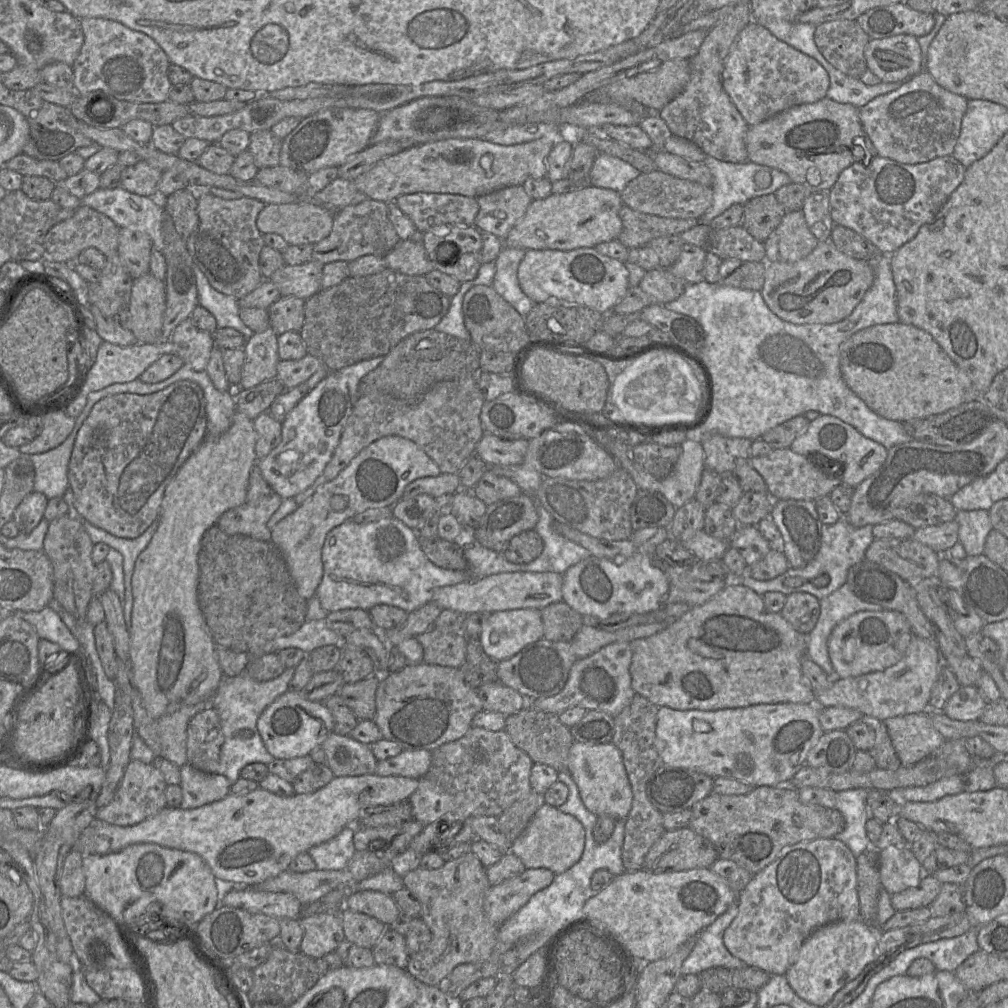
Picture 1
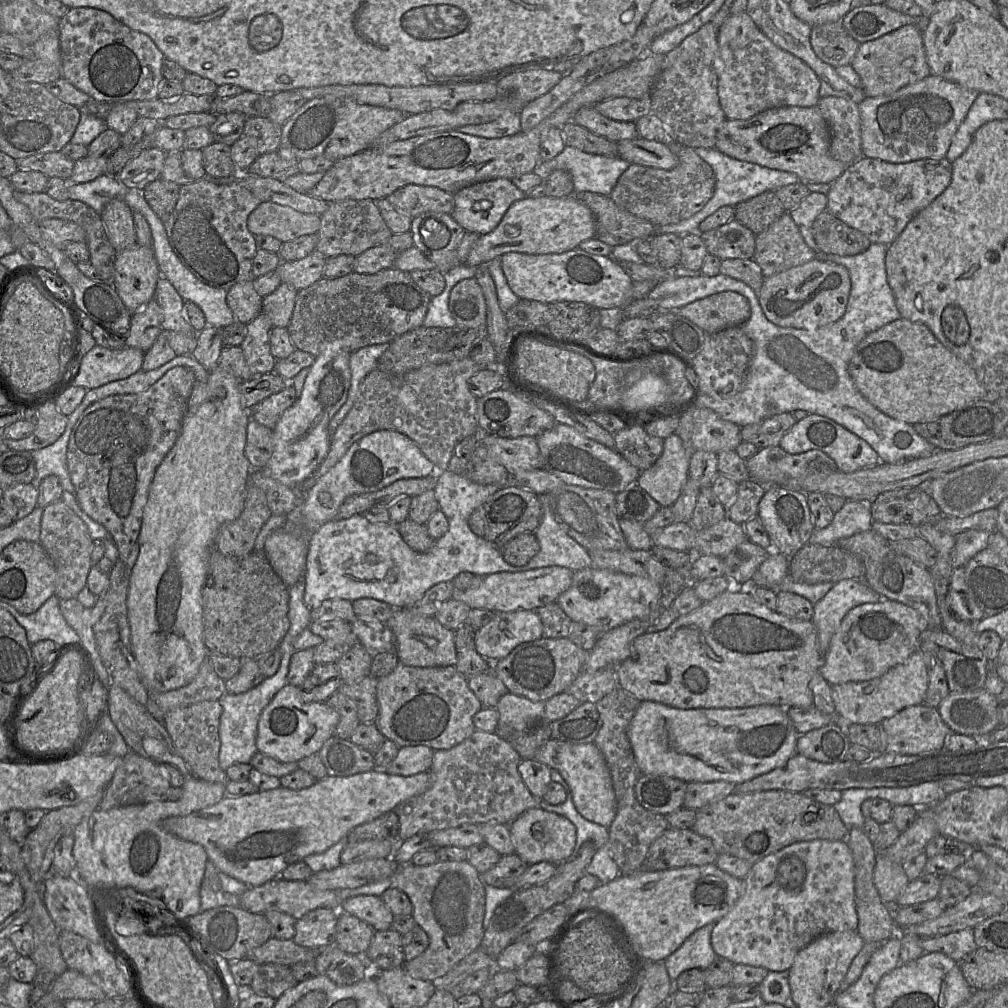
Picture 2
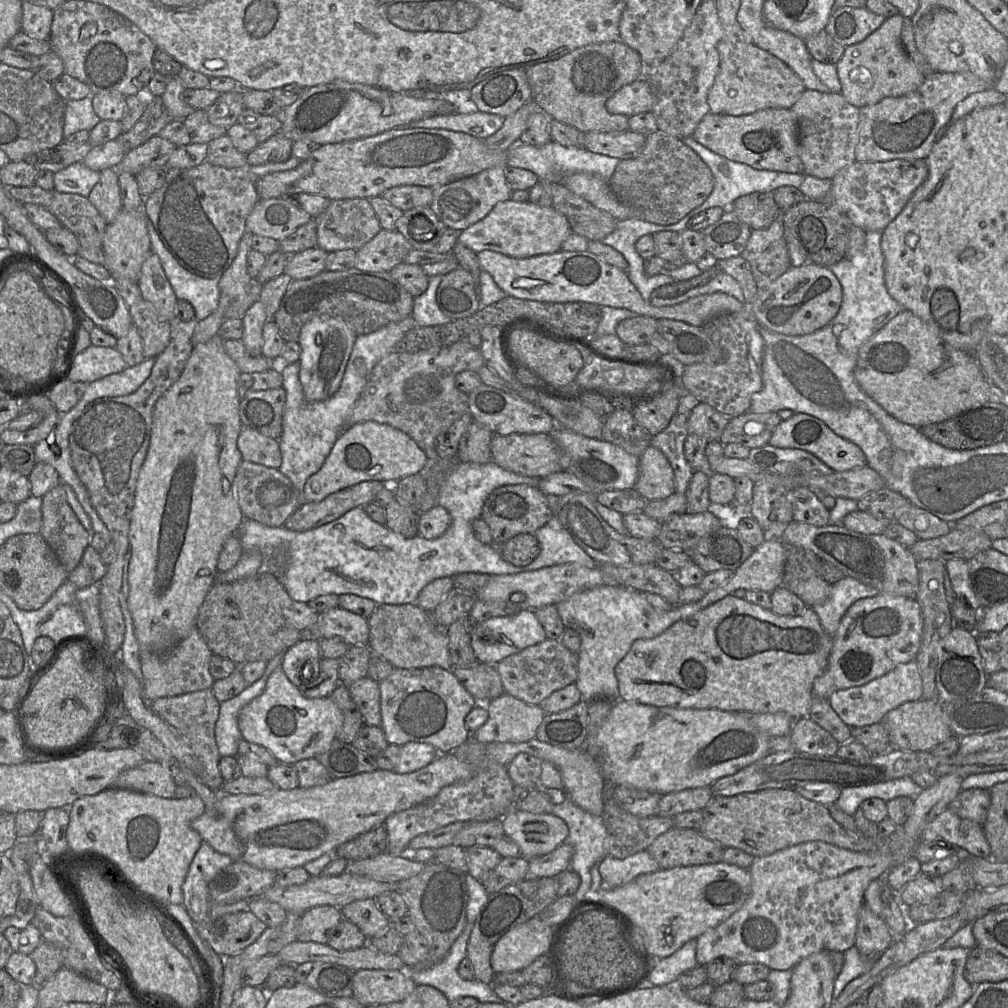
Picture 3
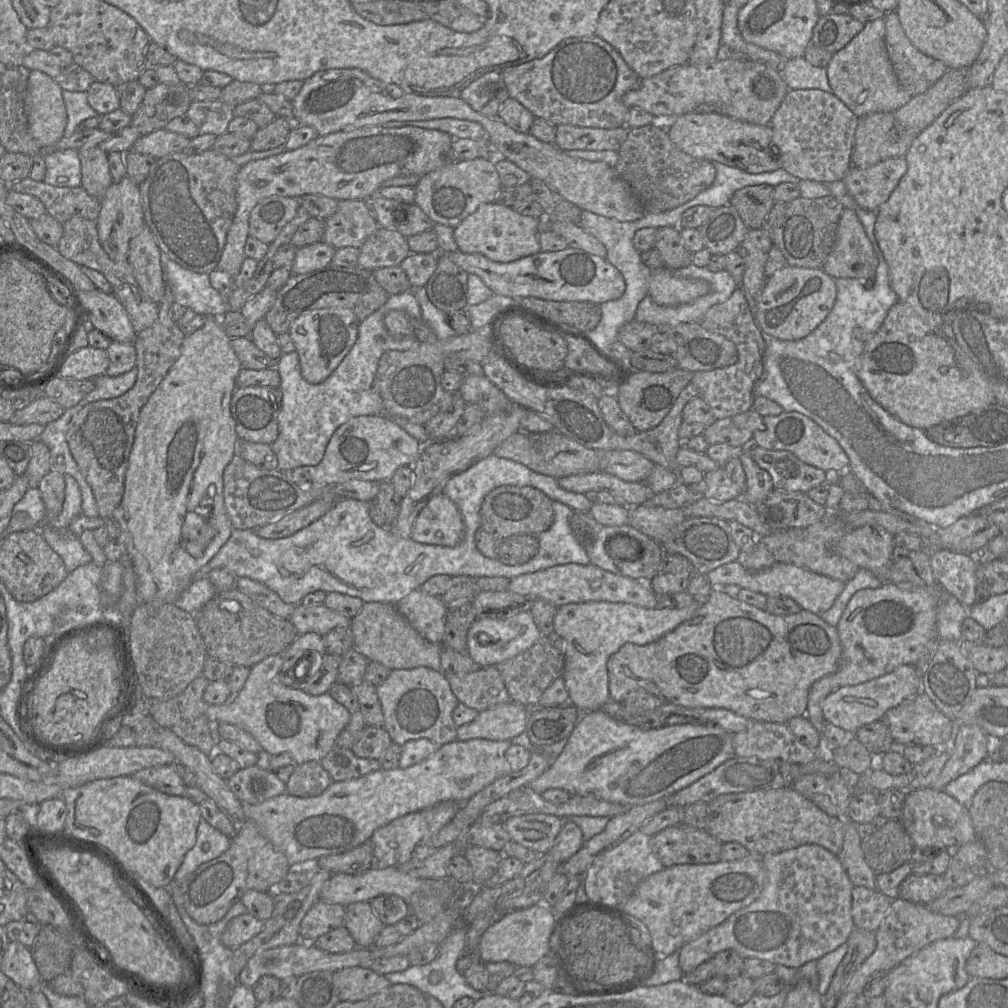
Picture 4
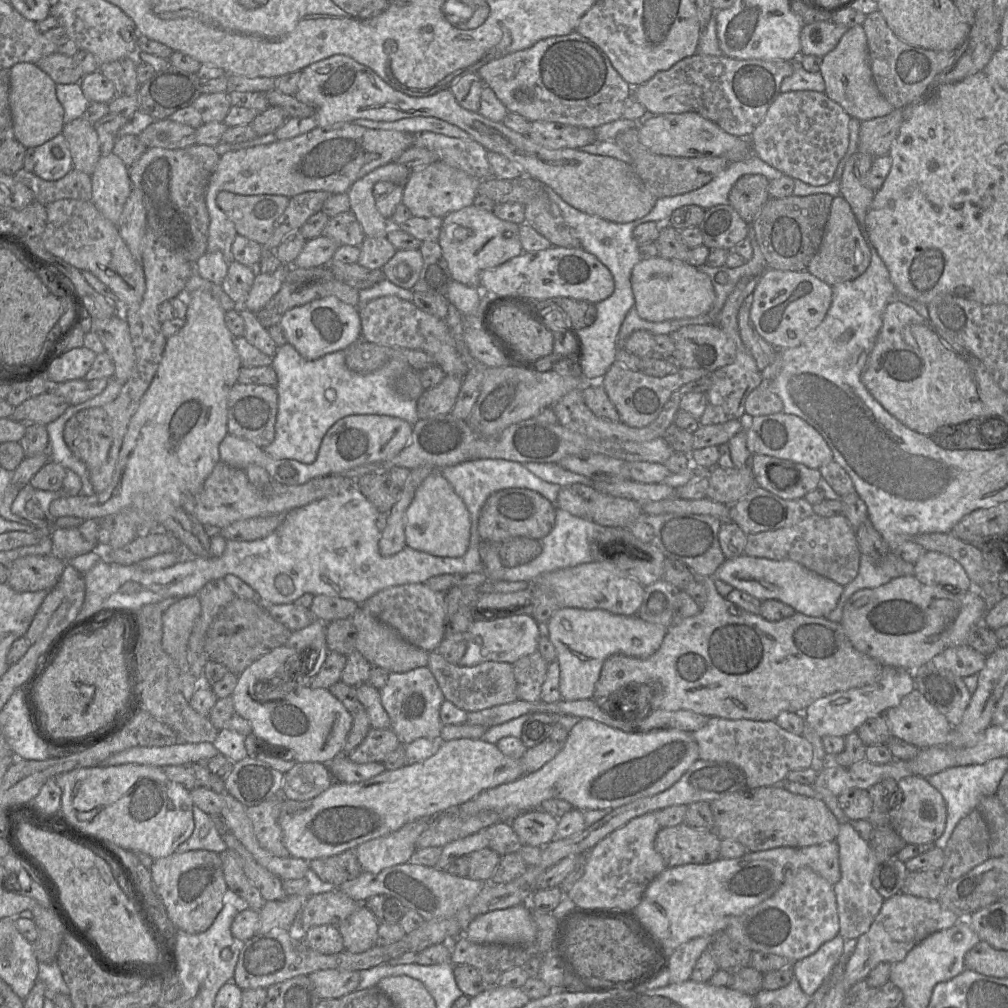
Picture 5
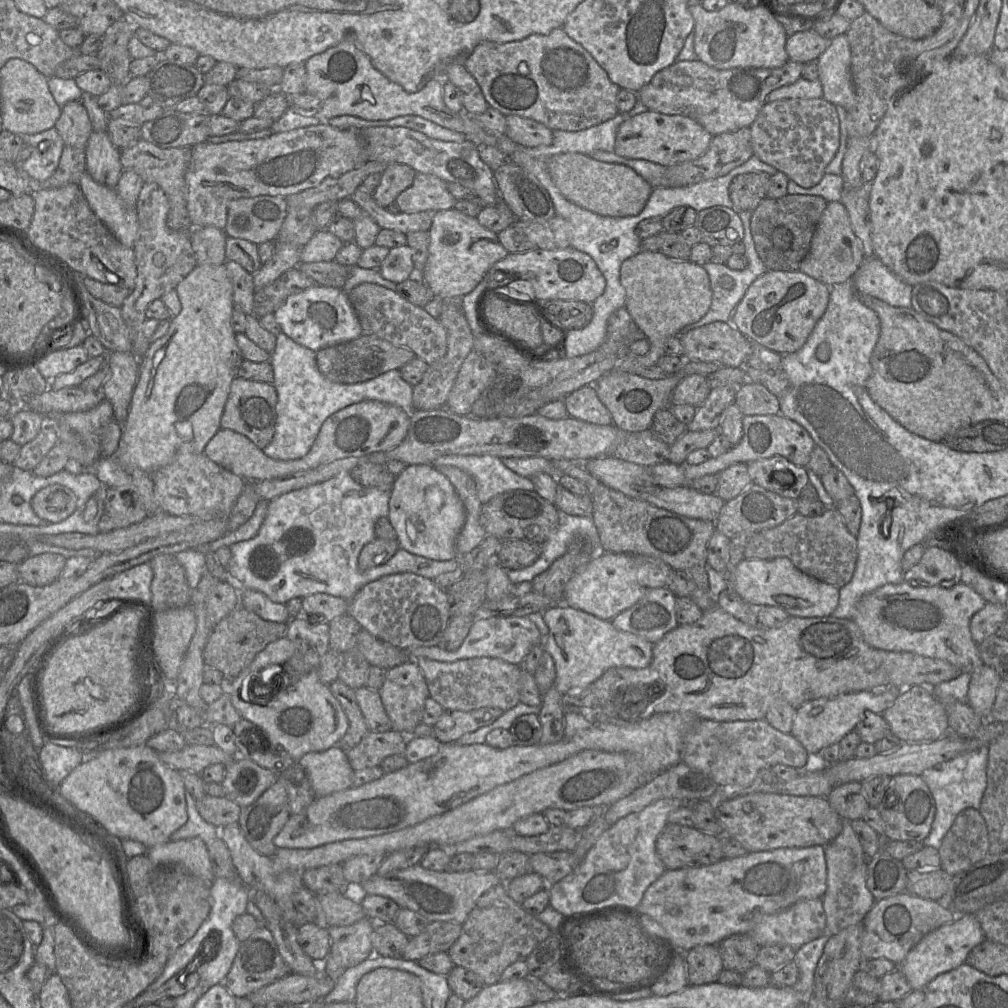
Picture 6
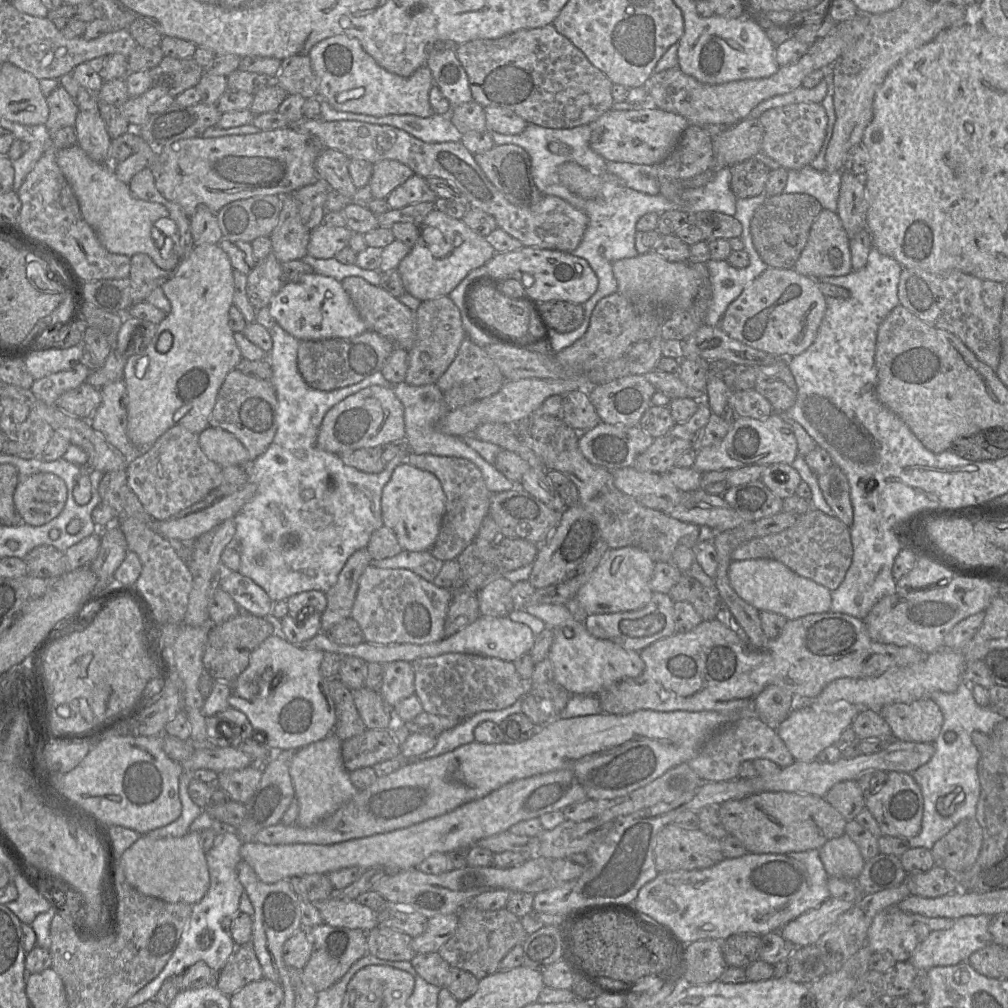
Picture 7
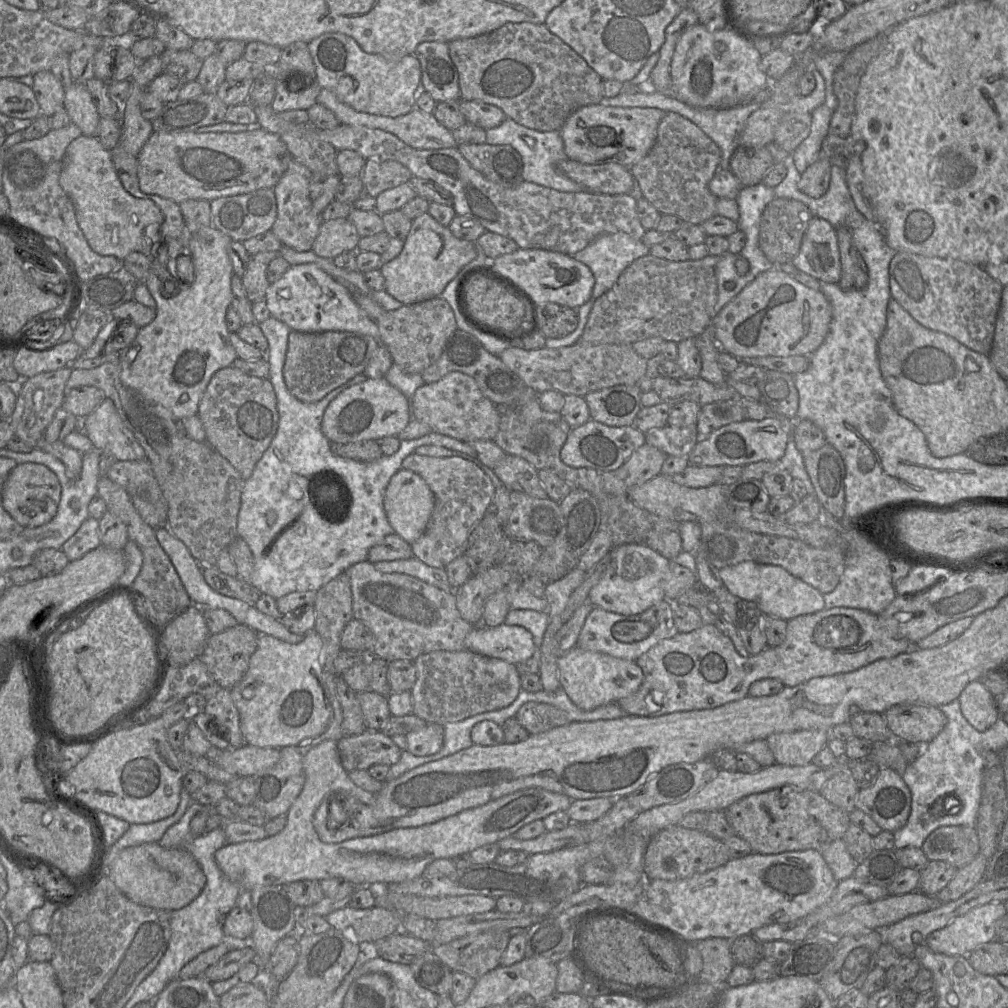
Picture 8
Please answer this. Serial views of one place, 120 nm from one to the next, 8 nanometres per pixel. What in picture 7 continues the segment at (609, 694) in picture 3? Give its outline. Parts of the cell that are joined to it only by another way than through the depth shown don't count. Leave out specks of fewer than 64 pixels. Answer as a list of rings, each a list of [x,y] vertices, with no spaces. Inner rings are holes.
[[[530,605],[525,609],[541,619],[554,631],[548,658],[552,663],[554,681],[571,695],[597,696],[603,689],[626,678],[639,677],[645,670],[640,652],[626,650],[609,640],[591,635],[583,622],[577,621],[562,605]]]

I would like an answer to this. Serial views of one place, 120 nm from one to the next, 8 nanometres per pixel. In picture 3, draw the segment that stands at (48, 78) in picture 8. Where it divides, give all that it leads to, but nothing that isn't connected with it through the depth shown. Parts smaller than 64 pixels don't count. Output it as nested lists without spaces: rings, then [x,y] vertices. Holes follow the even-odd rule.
[[[108,168],[99,174],[99,181],[89,193],[88,199],[108,224],[123,209],[118,171],[115,168]]]

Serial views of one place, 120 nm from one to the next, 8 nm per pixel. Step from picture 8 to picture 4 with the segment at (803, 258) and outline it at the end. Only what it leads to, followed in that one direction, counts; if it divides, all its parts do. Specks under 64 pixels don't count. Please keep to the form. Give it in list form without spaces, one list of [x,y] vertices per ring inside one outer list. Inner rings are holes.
[[[844,208],[838,222],[836,242],[823,271],[833,279],[872,281],[877,265],[877,256],[856,212]]]

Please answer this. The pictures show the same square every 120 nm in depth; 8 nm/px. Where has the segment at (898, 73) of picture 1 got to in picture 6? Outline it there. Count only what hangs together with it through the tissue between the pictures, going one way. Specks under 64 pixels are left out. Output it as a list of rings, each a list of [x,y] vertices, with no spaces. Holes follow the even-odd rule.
[[[846,33],[831,40],[818,60],[818,79],[823,87],[823,98],[850,111],[856,106],[856,93],[851,77],[851,50]]]

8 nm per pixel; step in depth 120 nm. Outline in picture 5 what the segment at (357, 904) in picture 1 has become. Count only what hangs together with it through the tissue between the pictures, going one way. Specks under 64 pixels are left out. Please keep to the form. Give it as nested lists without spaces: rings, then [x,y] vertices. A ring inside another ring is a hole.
[[[364,905],[359,907],[340,925],[338,929],[344,942],[344,951],[358,954],[376,945],[380,922]]]

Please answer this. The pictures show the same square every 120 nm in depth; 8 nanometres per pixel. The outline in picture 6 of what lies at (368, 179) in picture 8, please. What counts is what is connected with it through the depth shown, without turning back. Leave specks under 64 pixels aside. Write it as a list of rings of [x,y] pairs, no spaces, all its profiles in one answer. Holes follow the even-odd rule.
[[[405,164],[387,165],[381,173],[380,183],[371,197],[385,209],[395,202],[400,193],[412,185],[416,173],[413,168]]]

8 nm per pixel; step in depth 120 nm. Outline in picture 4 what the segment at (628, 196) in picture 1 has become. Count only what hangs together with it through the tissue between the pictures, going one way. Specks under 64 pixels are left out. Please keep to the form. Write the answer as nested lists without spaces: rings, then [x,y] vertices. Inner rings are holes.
[[[650,124],[629,129],[625,142],[617,152],[618,161],[615,170],[617,174],[630,185],[646,213],[662,213],[672,210],[709,188],[715,180],[716,169],[712,162],[694,158],[681,151],[671,141],[664,126],[654,126]]]

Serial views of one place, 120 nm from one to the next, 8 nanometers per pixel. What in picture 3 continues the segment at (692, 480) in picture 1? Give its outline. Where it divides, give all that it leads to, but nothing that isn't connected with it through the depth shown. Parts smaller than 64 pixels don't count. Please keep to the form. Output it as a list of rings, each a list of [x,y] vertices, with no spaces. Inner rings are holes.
[[[649,446],[639,457],[639,476],[634,489],[647,501],[661,500],[675,492],[673,468],[666,456]]]

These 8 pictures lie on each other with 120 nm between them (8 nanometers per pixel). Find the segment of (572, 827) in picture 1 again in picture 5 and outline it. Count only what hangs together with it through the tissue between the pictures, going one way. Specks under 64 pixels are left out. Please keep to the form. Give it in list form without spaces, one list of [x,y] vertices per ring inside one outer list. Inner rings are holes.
[[[536,809],[519,814],[510,824],[522,845],[543,847],[556,837],[558,818]]]

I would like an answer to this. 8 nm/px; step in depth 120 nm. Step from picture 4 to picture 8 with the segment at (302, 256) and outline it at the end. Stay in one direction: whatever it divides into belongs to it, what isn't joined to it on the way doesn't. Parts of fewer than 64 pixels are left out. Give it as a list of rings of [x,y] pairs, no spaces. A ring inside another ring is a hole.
[[[348,218],[323,221],[312,246],[319,257],[334,259],[342,252],[358,247],[360,236]]]

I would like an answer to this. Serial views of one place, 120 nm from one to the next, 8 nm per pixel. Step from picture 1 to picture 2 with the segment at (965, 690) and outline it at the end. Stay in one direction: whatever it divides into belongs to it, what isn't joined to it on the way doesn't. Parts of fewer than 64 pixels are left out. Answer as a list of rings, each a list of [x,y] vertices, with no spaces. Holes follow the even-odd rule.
[[[984,687],[962,693],[950,693],[940,702],[938,712],[951,733],[983,736],[1001,726],[997,697]]]

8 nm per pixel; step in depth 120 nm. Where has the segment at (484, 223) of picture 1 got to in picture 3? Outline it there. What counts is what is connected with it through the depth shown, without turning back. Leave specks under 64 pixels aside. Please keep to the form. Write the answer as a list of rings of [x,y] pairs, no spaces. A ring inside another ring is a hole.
[[[502,167],[490,168],[476,175],[431,188],[433,200],[429,208],[446,228],[457,231],[463,231],[482,220],[498,202],[510,200],[513,191],[506,182]]]

